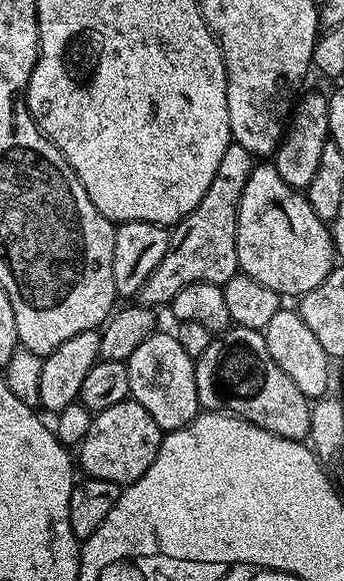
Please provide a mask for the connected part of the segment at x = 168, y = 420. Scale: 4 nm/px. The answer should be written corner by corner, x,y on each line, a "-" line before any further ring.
174,334
150,335
125,361
128,367
130,398
141,404
145,413
157,421
163,432
176,431
189,425
201,414
195,380
195,360
181,349

